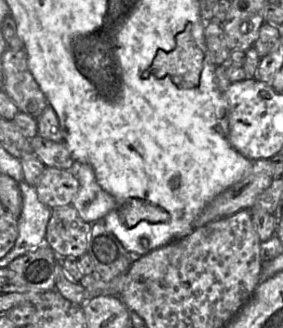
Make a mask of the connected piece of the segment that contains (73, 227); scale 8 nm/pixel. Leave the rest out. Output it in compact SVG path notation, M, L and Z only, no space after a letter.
M72 205L53 208L46 228L46 243L59 257L79 258L87 253L91 224L80 218Z

